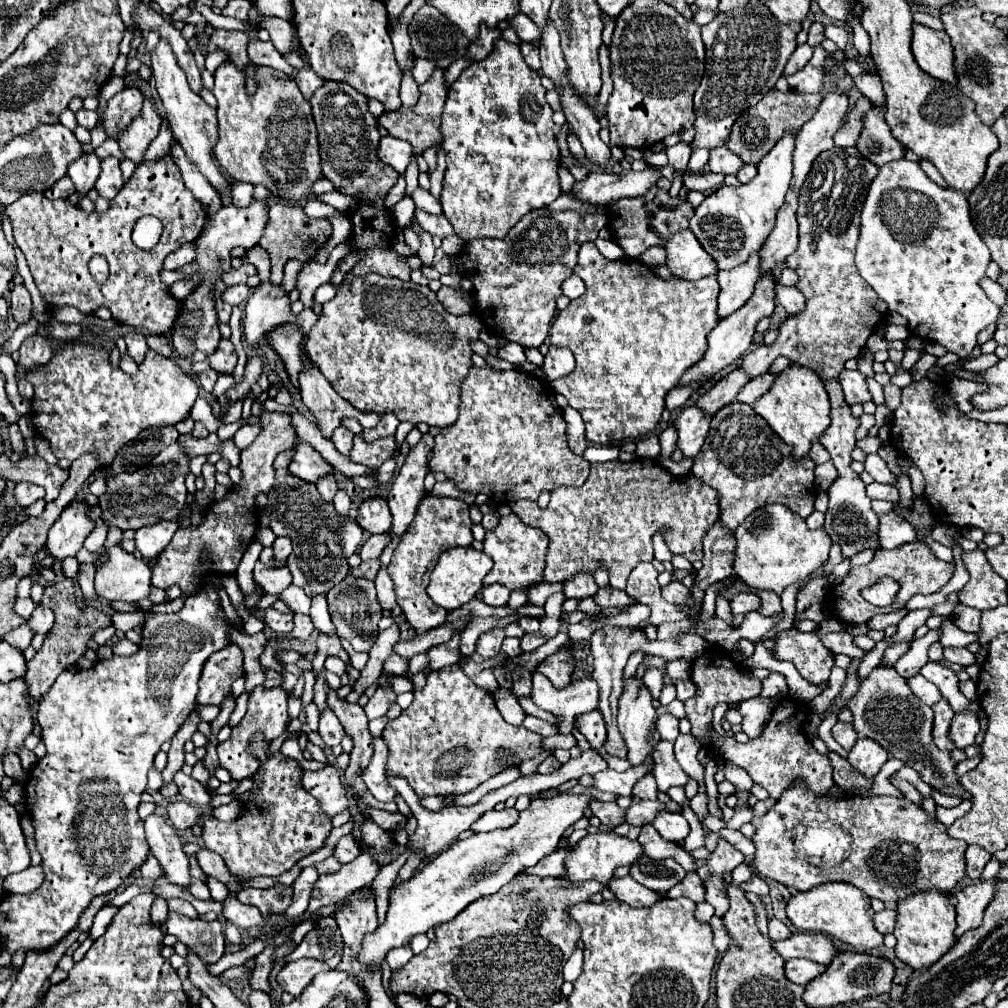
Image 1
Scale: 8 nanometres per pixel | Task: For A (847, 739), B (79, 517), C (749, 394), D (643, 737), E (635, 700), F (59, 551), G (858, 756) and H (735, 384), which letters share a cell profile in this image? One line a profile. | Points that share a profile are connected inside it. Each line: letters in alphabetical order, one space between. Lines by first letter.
A
B F
C
D E
G
H

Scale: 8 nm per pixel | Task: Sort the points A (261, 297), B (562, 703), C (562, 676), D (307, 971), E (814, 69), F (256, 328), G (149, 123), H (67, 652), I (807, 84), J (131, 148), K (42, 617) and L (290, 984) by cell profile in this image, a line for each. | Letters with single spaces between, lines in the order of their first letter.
A F
B
C
D L
E I
G J
H
K

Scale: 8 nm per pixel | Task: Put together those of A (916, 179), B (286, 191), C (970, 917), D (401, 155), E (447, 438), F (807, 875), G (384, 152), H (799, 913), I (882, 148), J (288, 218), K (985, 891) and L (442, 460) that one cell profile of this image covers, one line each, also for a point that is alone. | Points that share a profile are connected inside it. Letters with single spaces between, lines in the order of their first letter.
A
B
C K
D G
E L
F
H
I
J

